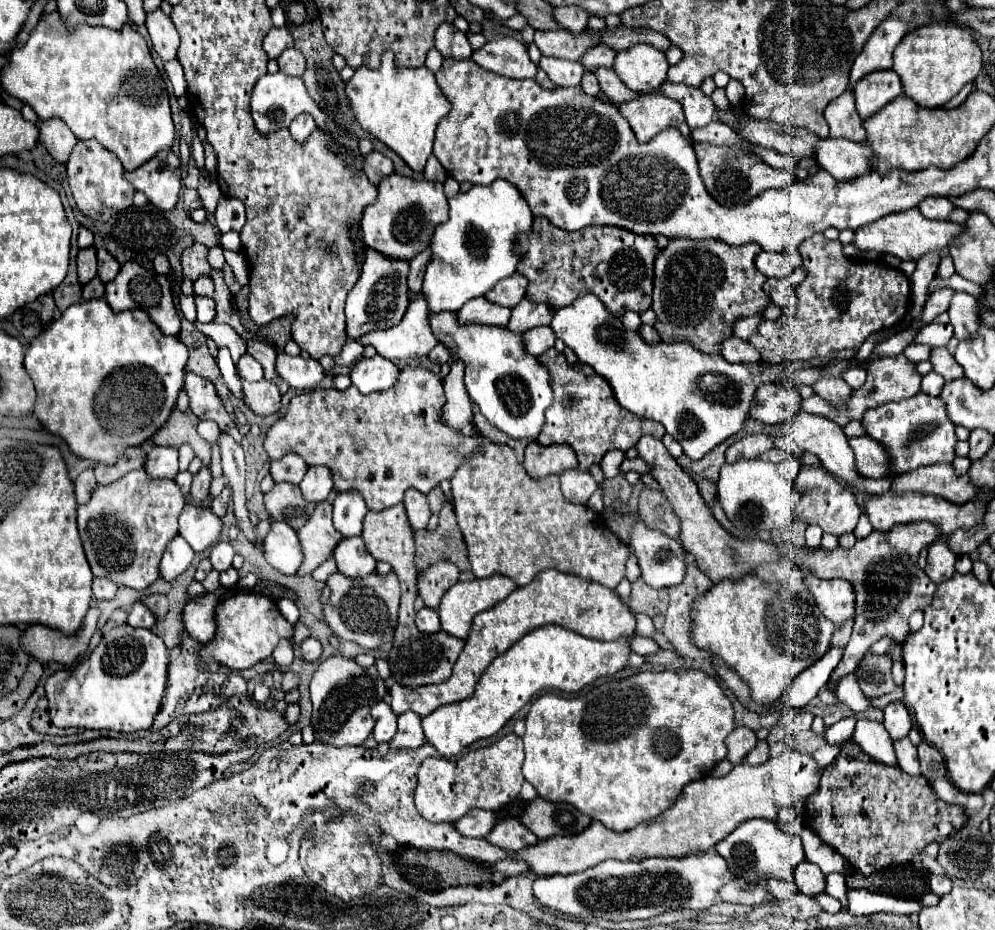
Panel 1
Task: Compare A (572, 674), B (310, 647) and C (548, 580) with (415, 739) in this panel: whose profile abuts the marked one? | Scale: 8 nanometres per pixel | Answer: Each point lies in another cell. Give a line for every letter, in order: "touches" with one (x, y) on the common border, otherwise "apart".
A: touches (423, 730)
B: apart
C: touches (413, 711)

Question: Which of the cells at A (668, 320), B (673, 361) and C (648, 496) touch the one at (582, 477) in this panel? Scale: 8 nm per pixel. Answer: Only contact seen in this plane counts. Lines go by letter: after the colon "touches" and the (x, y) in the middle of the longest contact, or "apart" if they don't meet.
A: apart
B: apart
C: apart

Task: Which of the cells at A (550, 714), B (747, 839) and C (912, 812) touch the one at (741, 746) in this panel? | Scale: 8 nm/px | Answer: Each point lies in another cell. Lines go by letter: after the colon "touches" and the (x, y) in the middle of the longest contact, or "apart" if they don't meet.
A: touches (725, 741)
B: apart
C: apart

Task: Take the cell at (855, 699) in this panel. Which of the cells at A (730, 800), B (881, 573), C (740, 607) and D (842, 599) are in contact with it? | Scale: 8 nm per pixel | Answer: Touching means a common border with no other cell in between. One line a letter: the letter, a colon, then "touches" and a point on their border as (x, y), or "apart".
A: apart
B: touches (845, 675)
C: apart
D: apart

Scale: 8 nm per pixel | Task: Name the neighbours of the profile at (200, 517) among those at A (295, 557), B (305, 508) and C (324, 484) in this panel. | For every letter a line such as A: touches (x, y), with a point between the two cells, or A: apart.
A: apart
B: apart
C: apart

